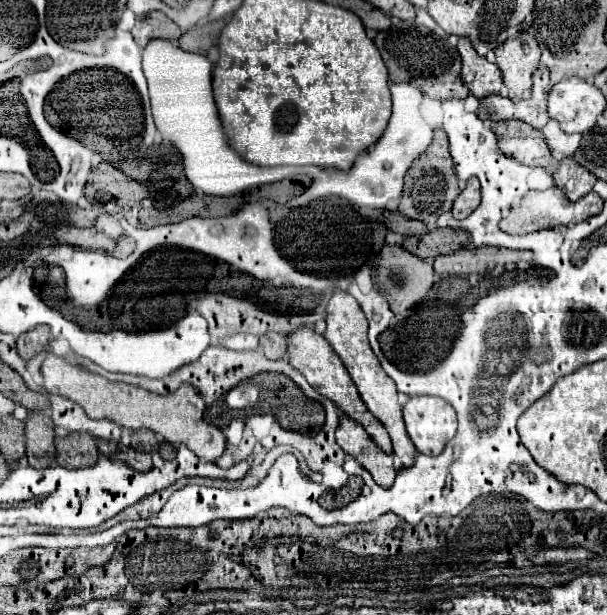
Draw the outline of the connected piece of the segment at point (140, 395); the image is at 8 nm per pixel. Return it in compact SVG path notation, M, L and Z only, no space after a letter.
M48 354L44 364L42 364L42 374L44 374L44 388L48 394L58 394L74 400L86 416L94 420L112 420L118 426L138 430L138 428L148 428L160 436L164 436L168 442L180 442L186 444L198 458L216 462L224 450L226 450L226 438L220 428L208 424L204 420L204 400L200 394L190 388L190 384L182 384L176 394L168 396L156 396L152 392L146 392L138 386L122 384L122 382L110 382L98 374L92 374L84 370L82 366L70 364L68 360Z

